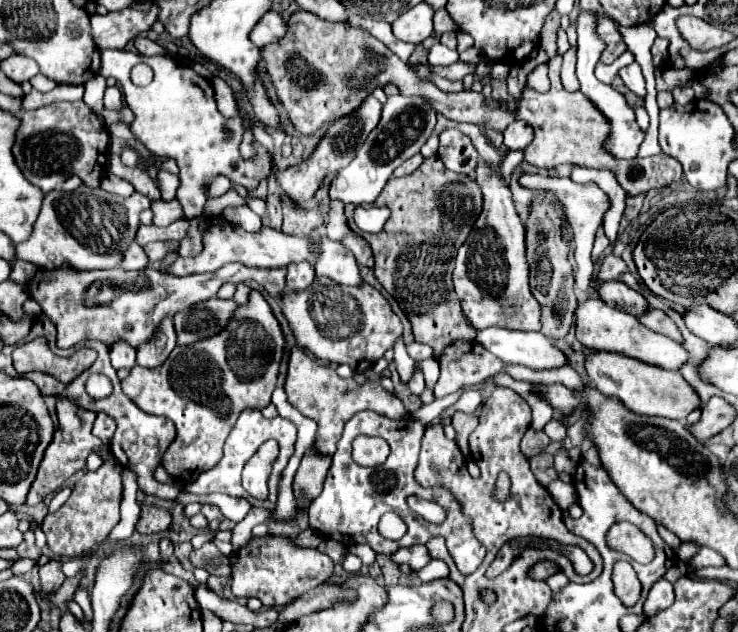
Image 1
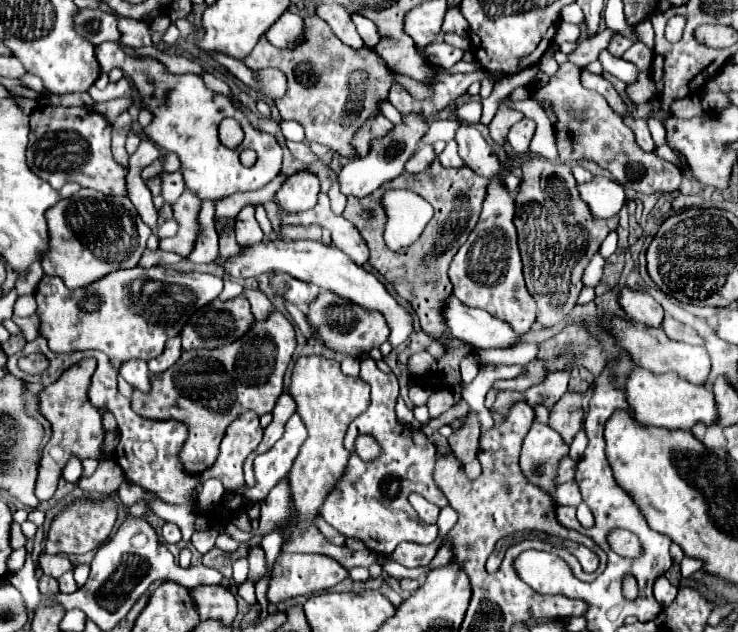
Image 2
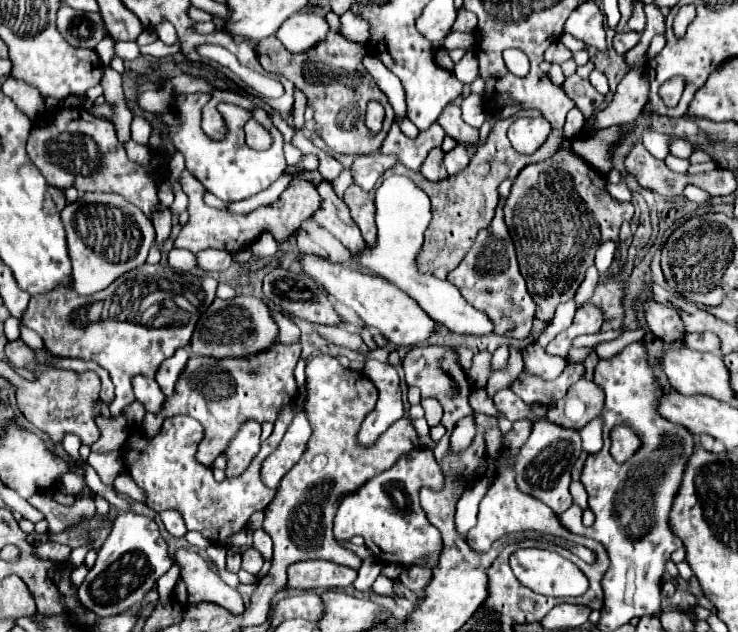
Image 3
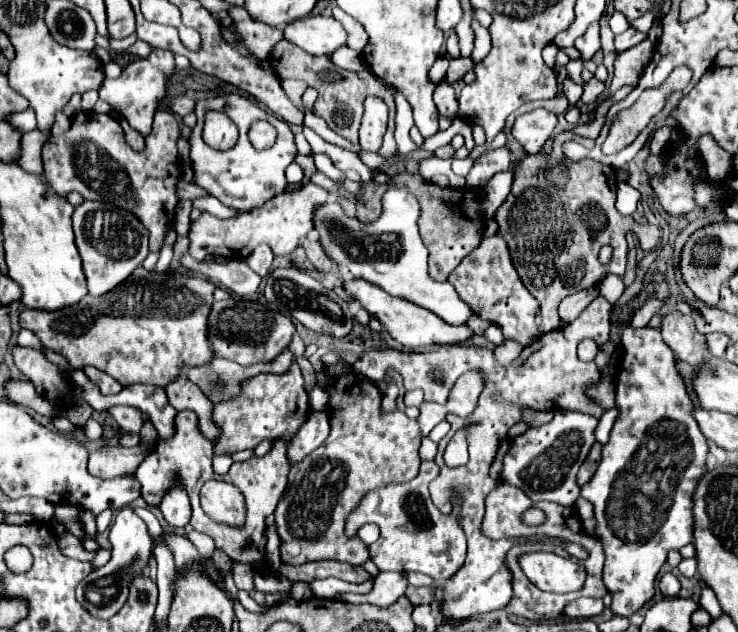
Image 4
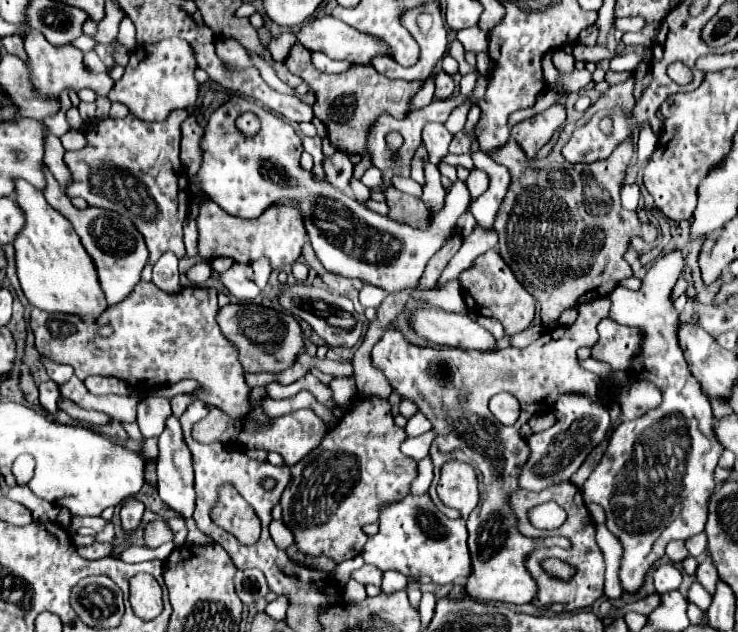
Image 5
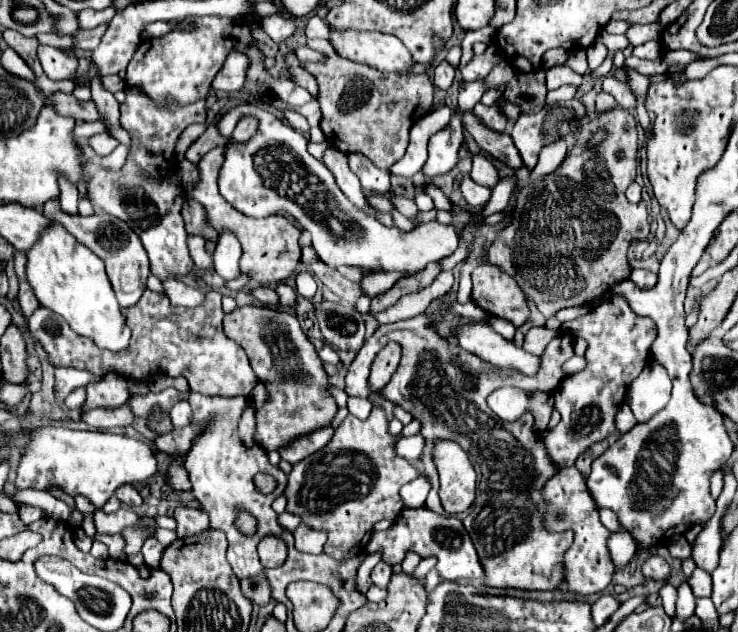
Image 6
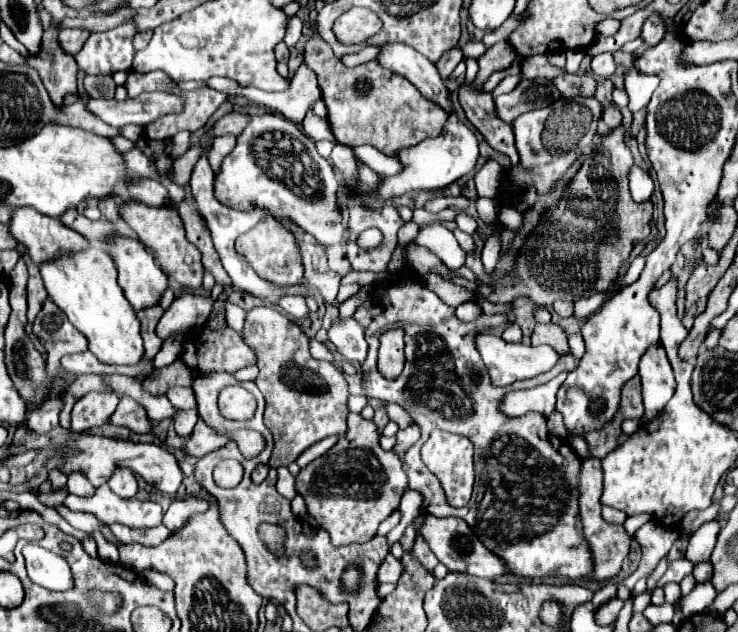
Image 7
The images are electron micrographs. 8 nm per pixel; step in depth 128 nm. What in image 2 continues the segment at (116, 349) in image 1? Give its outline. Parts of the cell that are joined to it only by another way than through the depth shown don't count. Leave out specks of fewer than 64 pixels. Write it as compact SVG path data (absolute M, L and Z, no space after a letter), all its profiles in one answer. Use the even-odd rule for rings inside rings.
M130 360L122 366L120 374L140 392L150 392L150 376L144 360Z

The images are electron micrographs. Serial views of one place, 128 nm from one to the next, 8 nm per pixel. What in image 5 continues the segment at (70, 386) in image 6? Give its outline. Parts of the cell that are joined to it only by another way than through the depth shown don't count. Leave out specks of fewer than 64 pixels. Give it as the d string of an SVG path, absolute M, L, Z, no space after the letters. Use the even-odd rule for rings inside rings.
M42 358L42 362L44 362L44 366L46 366L48 376L50 376L56 384L64 384L64 382L68 382L68 380L74 376L72 368L68 368L68 366L64 366L64 364L54 364L54 362L50 362L48 358Z

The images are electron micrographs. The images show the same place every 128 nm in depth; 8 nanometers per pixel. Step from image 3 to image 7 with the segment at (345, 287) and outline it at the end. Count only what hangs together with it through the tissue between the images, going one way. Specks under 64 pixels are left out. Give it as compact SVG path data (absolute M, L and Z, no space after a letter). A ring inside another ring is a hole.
M480 334L478 336L478 350L484 358L484 364L490 372L494 386L510 386L516 380L526 380L540 376L556 366L556 360L560 360L560 354L550 346L524 346L524 344L510 344L504 342L498 336L492 334Z

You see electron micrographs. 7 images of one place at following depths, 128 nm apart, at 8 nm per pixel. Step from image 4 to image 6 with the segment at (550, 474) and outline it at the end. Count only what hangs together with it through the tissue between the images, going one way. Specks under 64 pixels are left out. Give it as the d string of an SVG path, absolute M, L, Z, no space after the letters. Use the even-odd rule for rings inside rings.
M616 294L610 300L602 300L600 304L592 306L582 318L566 322L562 330L572 332L588 342L584 354L586 368L566 376L564 384L560 384L560 388L554 392L554 408L562 414L560 424L540 434L546 442L550 458L560 468L566 468L572 466L576 458L594 442L618 432L614 416L624 402L630 382L642 372L648 360L648 348L652 346L652 340L656 340L656 324L648 318L636 316L632 308L628 308L628 302Z

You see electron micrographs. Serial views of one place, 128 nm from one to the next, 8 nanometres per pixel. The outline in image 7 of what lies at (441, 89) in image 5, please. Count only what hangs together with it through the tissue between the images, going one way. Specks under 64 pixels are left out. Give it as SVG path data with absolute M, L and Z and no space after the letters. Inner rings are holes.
M456 46L456 48L450 48L448 52L444 52L444 56L440 56L440 60L436 62L436 68L442 78L448 78L452 74L452 70L458 66L458 62L462 62L462 60L464 60L464 52Z

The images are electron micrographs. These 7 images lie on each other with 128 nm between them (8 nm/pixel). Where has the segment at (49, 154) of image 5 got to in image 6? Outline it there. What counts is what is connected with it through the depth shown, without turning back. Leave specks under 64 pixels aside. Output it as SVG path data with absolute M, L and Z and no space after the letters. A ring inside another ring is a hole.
M60 180L60 208L66 214L78 214L78 190L68 180Z

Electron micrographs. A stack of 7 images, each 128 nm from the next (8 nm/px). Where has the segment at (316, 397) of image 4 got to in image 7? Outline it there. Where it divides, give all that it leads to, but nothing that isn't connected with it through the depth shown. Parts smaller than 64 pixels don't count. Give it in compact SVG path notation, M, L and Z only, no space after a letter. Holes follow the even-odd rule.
M420 278L392 286L376 282L374 288L382 314L366 328L370 348L362 364L364 394L400 404L420 426L422 436L404 454L404 462L408 466L410 488L424 496L424 510L434 516L458 516L466 520L484 546L498 554L506 562L508 572L516 576L568 576L576 580L592 574L592 552L584 540L576 496L582 460L572 452L566 440L548 432L542 414L528 412L520 418L508 418L500 412L504 394L544 384L562 370L570 372L574 368L572 356L564 354L550 372L538 378L514 382L510 388L496 388L490 384L490 374L476 350L476 336L490 328L504 326L508 322L506 314L480 316L464 324L454 316L454 308L446 306ZM394 326L406 330L406 368L398 378L382 380L376 366L376 342L380 332ZM432 430L464 434L476 446L474 492L462 508L452 508L446 502L439 480L420 458L420 448Z

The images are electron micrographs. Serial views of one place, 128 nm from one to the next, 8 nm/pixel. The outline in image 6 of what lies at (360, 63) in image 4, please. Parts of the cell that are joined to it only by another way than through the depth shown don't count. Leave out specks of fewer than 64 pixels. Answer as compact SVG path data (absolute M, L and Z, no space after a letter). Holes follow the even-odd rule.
M308 46L298 48L296 50L296 58L300 60L300 66L304 66L306 62L324 62L324 56L318 54L318 52L314 52L314 50L310 50Z

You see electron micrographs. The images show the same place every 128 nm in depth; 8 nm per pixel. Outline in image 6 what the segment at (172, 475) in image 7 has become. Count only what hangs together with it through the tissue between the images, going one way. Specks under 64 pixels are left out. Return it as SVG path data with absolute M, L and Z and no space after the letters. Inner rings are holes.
M62 426L28 430L26 436L28 450L18 466L16 488L46 490L50 484L54 484L70 496L84 494L90 498L90 502L102 508L120 484L134 484L160 474L152 446L136 438L110 432L78 432Z

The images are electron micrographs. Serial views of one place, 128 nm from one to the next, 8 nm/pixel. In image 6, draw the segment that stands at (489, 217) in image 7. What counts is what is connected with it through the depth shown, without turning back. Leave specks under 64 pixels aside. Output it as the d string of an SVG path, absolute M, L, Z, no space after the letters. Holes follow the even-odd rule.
M466 178L464 182L461 182L460 190L470 206L482 206L491 197L491 190L486 187L480 188L480 186L473 180L470 180L470 178Z

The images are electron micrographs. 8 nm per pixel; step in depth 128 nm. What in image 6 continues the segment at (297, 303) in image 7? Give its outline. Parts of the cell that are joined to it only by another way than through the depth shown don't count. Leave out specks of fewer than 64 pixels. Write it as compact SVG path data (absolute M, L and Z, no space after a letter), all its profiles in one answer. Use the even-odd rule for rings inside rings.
M260 286L258 290L254 290L254 296L256 296L262 304L268 304L268 306L280 306L280 298L278 298L276 290L270 288L270 286Z

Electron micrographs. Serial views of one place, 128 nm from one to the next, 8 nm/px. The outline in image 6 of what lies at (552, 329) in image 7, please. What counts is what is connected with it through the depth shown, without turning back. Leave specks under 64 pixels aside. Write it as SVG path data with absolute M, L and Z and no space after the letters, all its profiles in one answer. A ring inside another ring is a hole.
M534 326L528 334L526 334L526 340L524 340L524 350L526 352L532 352L532 354L542 354L544 348L548 346L548 342L552 338L556 338L556 330L548 330L546 326Z

